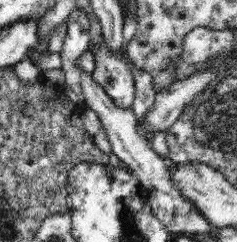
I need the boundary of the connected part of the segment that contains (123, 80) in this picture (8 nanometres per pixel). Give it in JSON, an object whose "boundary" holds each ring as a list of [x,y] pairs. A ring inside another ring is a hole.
{"boundary":[[[104,40],[89,50],[95,62],[90,77],[112,98],[115,106],[131,107],[135,100],[135,77],[125,53],[121,49],[111,51]]]}

